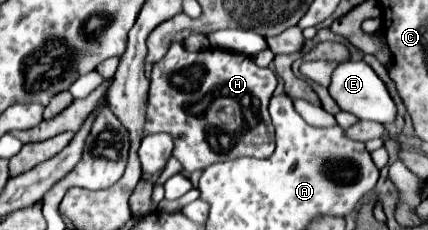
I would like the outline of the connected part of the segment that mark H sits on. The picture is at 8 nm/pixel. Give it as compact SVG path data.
M172 43L168 53L154 65L148 93L148 111L144 133L170 133L174 137L172 155L182 163L186 171L202 171L216 161L228 161L236 157L270 157L274 151L274 131L268 115L268 101L276 89L276 77L270 69L258 67L252 57L204 49L190 53L182 43Z

